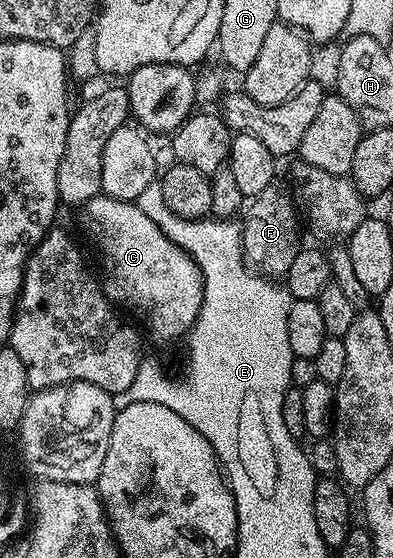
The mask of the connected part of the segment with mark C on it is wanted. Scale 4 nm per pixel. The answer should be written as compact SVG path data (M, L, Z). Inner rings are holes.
M100 194L83 204L80 211L81 223L85 226L90 241L97 246L97 255L105 270L105 279L100 280L100 285L109 302L118 308L126 307L127 310L134 311L159 342L169 343L177 338L180 340L199 317L205 296L205 279L197 268L196 261L181 247L175 246L159 229L157 222L147 217L147 213L143 213L136 202L119 201L110 195Z

